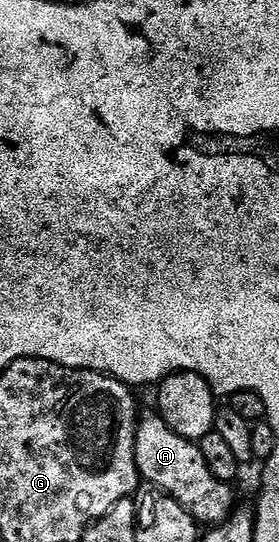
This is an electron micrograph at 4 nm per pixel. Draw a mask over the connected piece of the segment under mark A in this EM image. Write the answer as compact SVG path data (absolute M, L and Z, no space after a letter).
M158 411L140 415L135 439L135 457L140 477L147 480L158 491L172 496L200 525L214 526L231 517L237 501L231 493L232 485L218 481L210 473L205 458L194 440L181 438L181 434L173 434L169 426L160 418Z

